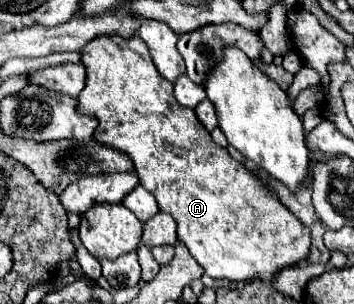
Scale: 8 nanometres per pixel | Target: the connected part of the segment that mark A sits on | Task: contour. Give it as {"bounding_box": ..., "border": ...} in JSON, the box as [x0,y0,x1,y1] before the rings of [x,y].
{"bounding_box":[77,33,311,283],"border":[[[135,33],[131,35],[131,39],[123,39],[121,35],[101,35],[101,37],[95,37],[91,39],[91,43],[87,43],[87,47],[83,47],[81,51],[81,63],[85,65],[85,73],[87,73],[87,83],[85,83],[85,89],[79,93],[77,97],[77,111],[81,115],[89,115],[89,117],[95,117],[99,121],[93,137],[97,143],[101,145],[107,145],[107,147],[113,147],[121,153],[125,153],[133,165],[135,165],[135,171],[137,171],[137,177],[141,181],[141,185],[153,193],[157,205],[159,205],[159,211],[163,213],[169,213],[175,223],[177,223],[177,237],[179,241],[185,243],[185,247],[189,249],[189,253],[195,257],[195,261],[205,269],[205,273],[209,277],[215,277],[215,279],[227,279],[227,281],[233,281],[233,283],[241,283],[241,281],[251,281],[251,279],[263,279],[263,281],[269,281],[279,269],[283,267],[289,267],[289,265],[295,265],[299,261],[303,261],[307,255],[309,255],[309,245],[311,245],[311,239],[309,239],[309,231],[307,227],[303,227],[299,223],[299,219],[295,219],[279,201],[277,197],[273,195],[273,191],[269,191],[251,171],[247,171],[243,167],[243,163],[237,163],[229,153],[227,149],[219,147],[217,143],[213,143],[211,135],[207,133],[207,129],[195,119],[195,111],[189,109],[189,107],[183,107],[175,97],[173,97],[173,83],[169,83],[167,79],[163,79],[159,75],[159,71],[155,69],[153,61],[151,61],[151,55],[149,55],[149,49],[143,45],[143,39]]]}

